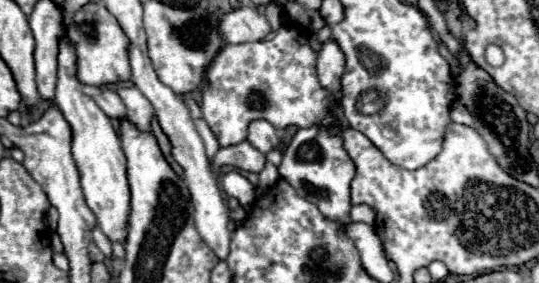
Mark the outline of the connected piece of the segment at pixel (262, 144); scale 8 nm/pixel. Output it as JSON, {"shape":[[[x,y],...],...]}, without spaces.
{"shape":[[[252,120],[248,124],[248,140],[260,152],[270,152],[280,142],[276,128],[268,120]]]}

